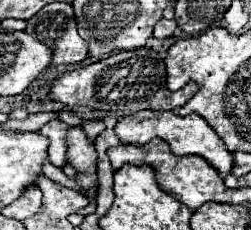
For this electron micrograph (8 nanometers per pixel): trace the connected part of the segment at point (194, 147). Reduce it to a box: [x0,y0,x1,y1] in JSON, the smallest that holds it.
[116,109,234,175]

